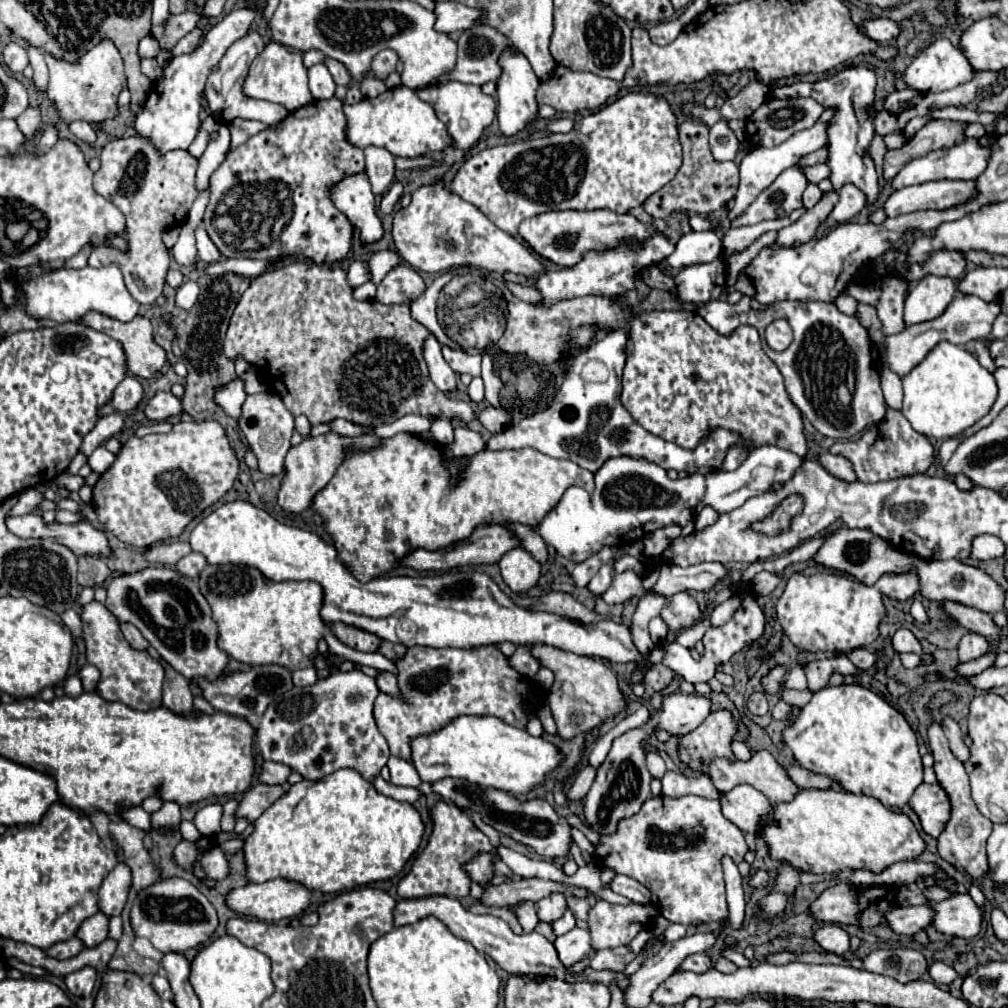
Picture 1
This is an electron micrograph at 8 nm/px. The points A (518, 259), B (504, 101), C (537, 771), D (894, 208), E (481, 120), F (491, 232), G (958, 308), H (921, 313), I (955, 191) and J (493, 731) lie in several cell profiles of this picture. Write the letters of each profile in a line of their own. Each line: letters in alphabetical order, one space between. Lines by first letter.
A F
B
C J
D I
E
G
H

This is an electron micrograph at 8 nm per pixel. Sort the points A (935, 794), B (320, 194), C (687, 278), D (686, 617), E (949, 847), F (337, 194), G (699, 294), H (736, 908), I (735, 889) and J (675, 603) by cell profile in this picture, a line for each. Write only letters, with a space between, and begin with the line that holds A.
A
B
C G
D J
E
F
H I

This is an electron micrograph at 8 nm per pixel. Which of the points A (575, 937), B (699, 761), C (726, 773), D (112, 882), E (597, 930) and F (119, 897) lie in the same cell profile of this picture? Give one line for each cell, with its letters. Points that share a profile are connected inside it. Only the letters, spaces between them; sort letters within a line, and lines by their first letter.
A
B
C
D F
E

